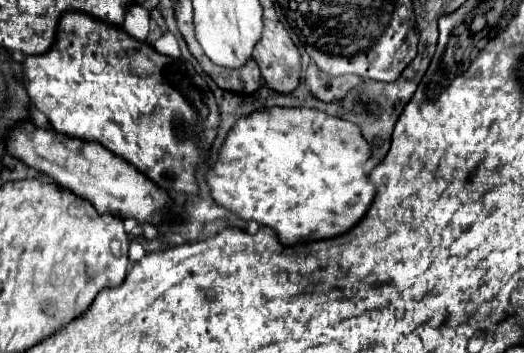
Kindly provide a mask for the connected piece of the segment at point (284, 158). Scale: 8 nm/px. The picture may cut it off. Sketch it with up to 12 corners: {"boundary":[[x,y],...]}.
{"boundary":[[237,120],[207,184],[293,246],[341,236],[377,192],[353,122]]}

